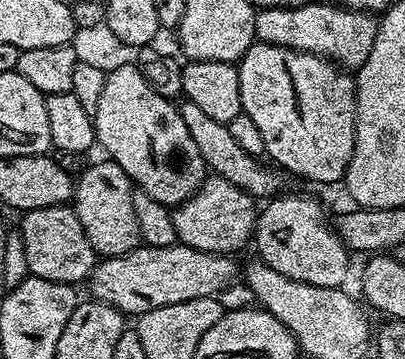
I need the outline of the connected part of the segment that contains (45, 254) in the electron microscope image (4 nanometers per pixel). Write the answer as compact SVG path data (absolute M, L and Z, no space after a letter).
M60 205L33 209L22 212L17 232L24 242L25 261L29 261L31 275L41 277L45 281L70 283L90 280L97 262L97 252L89 245L89 237L85 237L85 229L81 229L81 221L77 221L74 206Z

